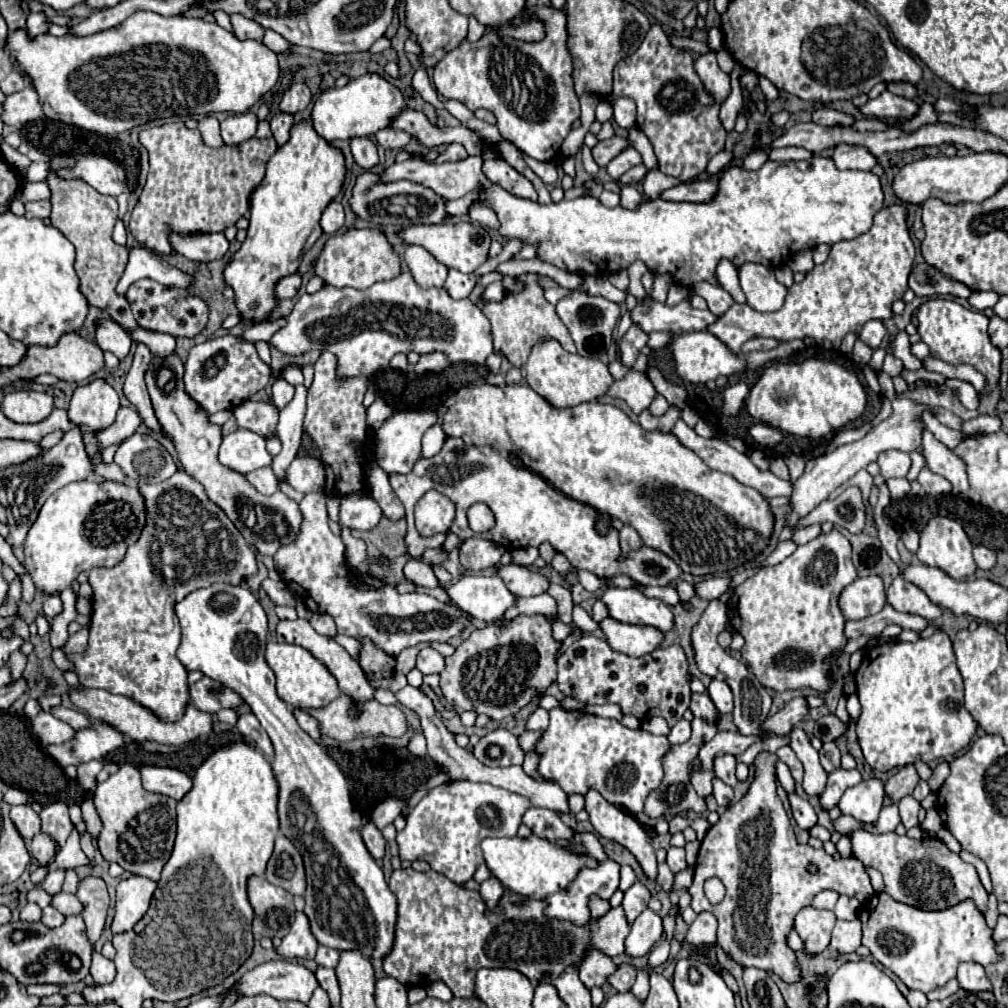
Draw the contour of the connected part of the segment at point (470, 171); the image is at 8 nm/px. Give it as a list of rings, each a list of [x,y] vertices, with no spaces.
[[[468,157],[458,163],[442,163],[442,165],[434,165],[434,163],[426,163],[426,161],[418,161],[418,159],[408,159],[404,163],[394,163],[380,173],[382,183],[394,183],[394,181],[402,181],[402,179],[408,179],[408,181],[414,181],[420,185],[428,185],[430,189],[434,189],[438,195],[442,195],[448,201],[464,197],[468,191],[472,191],[480,183],[488,185],[488,179],[482,173],[482,157]]]

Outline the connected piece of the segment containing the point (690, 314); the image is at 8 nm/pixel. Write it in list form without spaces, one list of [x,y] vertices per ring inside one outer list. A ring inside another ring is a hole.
[[[688,299],[676,307],[666,307],[664,303],[646,303],[638,305],[632,313],[634,323],[638,323],[646,333],[652,331],[706,331],[706,327],[718,317],[712,311],[700,311],[688,305]]]

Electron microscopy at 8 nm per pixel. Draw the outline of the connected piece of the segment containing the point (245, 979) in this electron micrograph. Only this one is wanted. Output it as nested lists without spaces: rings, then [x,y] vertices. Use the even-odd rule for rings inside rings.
[[[270,961],[262,963],[256,969],[248,971],[240,977],[240,989],[236,993],[242,995],[258,995],[266,993],[278,1001],[300,1001],[308,1003],[318,981],[310,969],[292,961]]]

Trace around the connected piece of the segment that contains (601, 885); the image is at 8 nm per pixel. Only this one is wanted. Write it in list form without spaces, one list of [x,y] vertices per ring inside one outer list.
[[[614,859],[598,861],[596,867],[584,867],[578,871],[576,879],[568,885],[568,889],[544,897],[544,901],[546,901],[544,915],[558,919],[558,921],[568,921],[572,925],[588,925],[588,921],[590,921],[590,907],[588,907],[590,897],[596,895],[600,899],[610,899],[614,895],[614,891],[618,889],[618,881],[620,881],[620,865]]]

